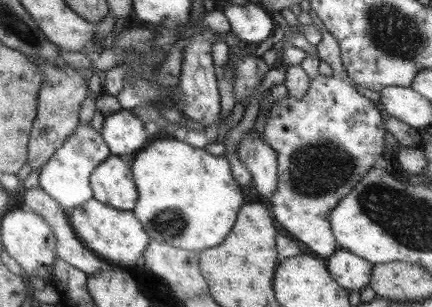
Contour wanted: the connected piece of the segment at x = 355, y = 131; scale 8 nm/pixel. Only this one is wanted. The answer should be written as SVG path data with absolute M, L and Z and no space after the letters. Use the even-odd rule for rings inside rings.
M320 74L309 78L307 92L301 100L287 95L277 101L267 116L261 137L277 155L277 184L266 204L269 205L273 220L291 239L299 240L305 248L309 248L317 260L326 262L339 248L328 221L330 210L360 181L371 166L382 160L386 132L383 126L379 108L373 101L355 91L348 77L337 80L331 75Z

